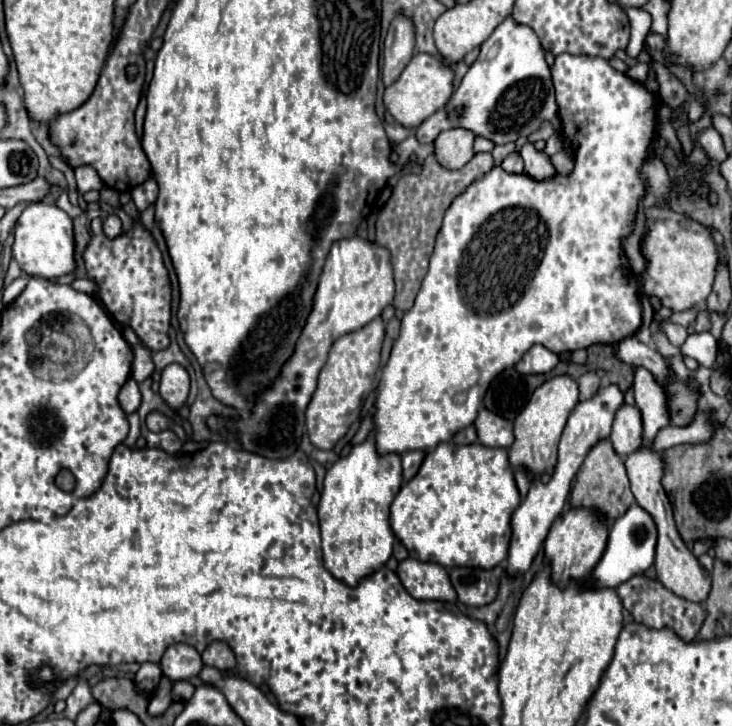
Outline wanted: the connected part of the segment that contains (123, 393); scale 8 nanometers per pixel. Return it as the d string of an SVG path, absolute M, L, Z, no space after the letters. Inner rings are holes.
M129 377L127 383L119 391L119 405L129 415L129 413L135 413L139 409L139 403L141 403L139 385L137 385L137 381L133 377Z

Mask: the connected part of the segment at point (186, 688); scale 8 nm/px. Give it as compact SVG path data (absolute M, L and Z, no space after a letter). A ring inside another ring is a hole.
M186 680L177 681L172 686L171 690L172 699L174 701L186 702L192 697L194 691L195 688L188 681Z

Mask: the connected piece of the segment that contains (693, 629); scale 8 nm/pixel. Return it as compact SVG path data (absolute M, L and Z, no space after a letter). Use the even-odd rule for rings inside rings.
M637 575L637 577L631 577L629 581L621 583L619 597L623 603L631 603L631 605L627 605L627 609L633 615L635 623L643 623L645 627L651 627L651 629L665 629L665 627L675 629L683 641L693 641L705 619L705 611L701 605L673 595L657 579L647 579L645 575Z

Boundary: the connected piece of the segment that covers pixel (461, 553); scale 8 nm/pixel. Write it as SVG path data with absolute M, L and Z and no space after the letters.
M451 441L439 443L433 451L427 451L417 475L407 481L399 495L395 497L393 505L391 505L391 529L395 533L395 537L407 547L409 557L419 559L419 561L431 561L431 563L439 563L443 567L483 567L483 569L493 569L495 565L503 563L507 559L507 549L509 549L509 539L511 539L511 515L519 505L519 491L513 479L513 469L509 465L507 459L507 449L495 449L495 447L485 447L481 443L471 443L471 445L455 445Z

